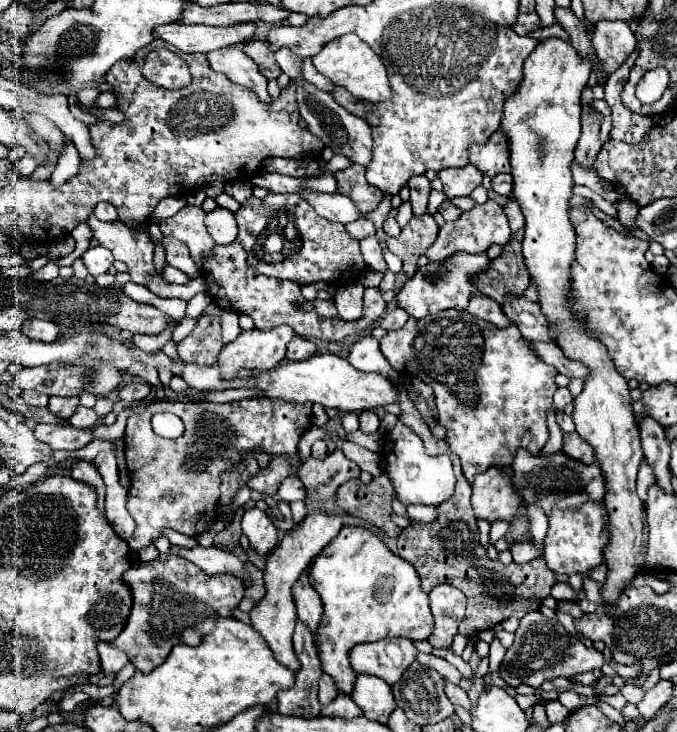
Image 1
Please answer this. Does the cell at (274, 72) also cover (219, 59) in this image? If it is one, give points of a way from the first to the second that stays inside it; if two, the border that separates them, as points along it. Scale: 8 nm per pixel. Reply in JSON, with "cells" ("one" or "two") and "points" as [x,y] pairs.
{"cells":"two","points":[[243,50],[246,56],[254,60],[262,76],[265,76],[267,79]]}

